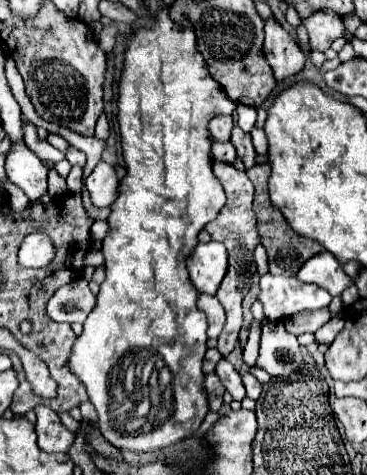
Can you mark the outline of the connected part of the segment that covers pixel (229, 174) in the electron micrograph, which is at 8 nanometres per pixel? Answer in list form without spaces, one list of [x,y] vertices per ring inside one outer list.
[[[215,161],[213,163],[213,171],[221,179],[221,183],[223,183],[223,189],[227,193],[227,203],[221,209],[219,217],[215,221],[211,221],[205,229],[211,233],[213,241],[223,243],[227,247],[227,253],[229,253],[229,269],[227,269],[225,281],[221,283],[221,287],[217,291],[217,299],[221,301],[221,305],[225,307],[225,313],[227,313],[227,323],[223,327],[223,333],[219,335],[217,349],[219,349],[219,353],[223,357],[227,357],[233,351],[235,343],[237,343],[239,329],[241,329],[241,323],[243,323],[243,311],[241,311],[243,295],[251,287],[251,275],[257,271],[255,261],[253,261],[253,249],[259,243],[259,235],[257,235],[257,227],[255,227],[255,213],[251,209],[251,203],[253,203],[253,183],[247,179],[245,173],[237,171],[233,165],[225,165],[225,163]]]

